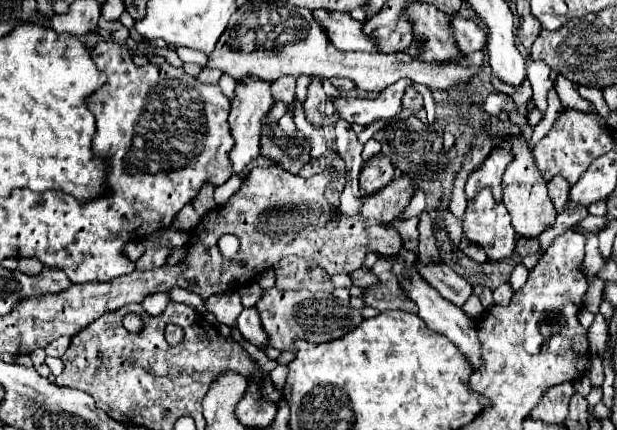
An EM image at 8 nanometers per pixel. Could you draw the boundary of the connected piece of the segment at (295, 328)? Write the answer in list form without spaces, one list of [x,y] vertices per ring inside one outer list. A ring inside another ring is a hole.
[[[267,288],[263,290],[263,296],[257,300],[255,308],[261,316],[265,332],[269,334],[269,346],[289,352],[295,352],[295,340],[307,340],[315,344],[331,342],[349,334],[363,322],[363,314],[359,314],[359,310],[351,308],[349,302],[341,302],[327,292],[311,294],[305,290]]]

